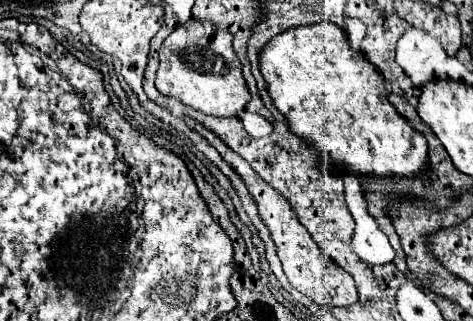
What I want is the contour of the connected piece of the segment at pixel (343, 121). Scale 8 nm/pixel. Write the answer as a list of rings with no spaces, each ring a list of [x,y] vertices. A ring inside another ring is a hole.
[[[319,22],[309,26],[289,28],[269,40],[259,52],[259,70],[267,82],[267,92],[273,98],[275,106],[289,120],[291,132],[305,138],[307,144],[325,152],[329,156],[331,166],[347,168],[357,176],[367,172],[385,176],[385,174],[403,174],[413,176],[427,164],[425,136],[413,130],[407,120],[389,104],[387,92],[383,86],[383,76],[377,68],[357,50],[351,48],[345,32],[331,24]]]

